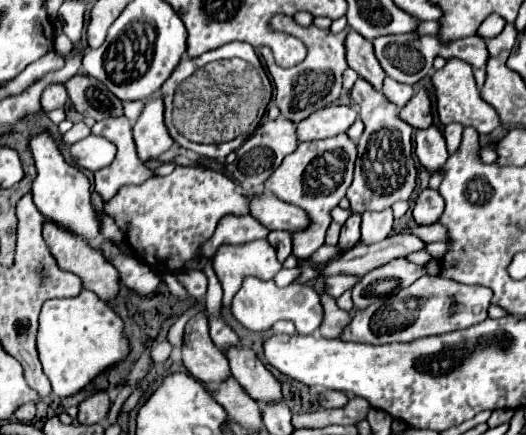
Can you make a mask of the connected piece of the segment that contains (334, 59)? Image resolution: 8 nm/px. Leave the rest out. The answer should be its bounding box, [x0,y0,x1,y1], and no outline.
[260,16,348,124]

